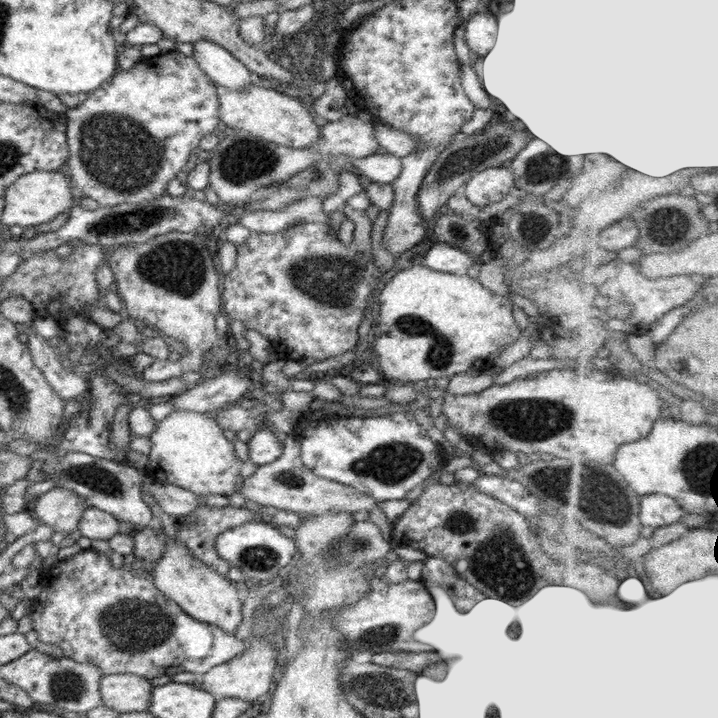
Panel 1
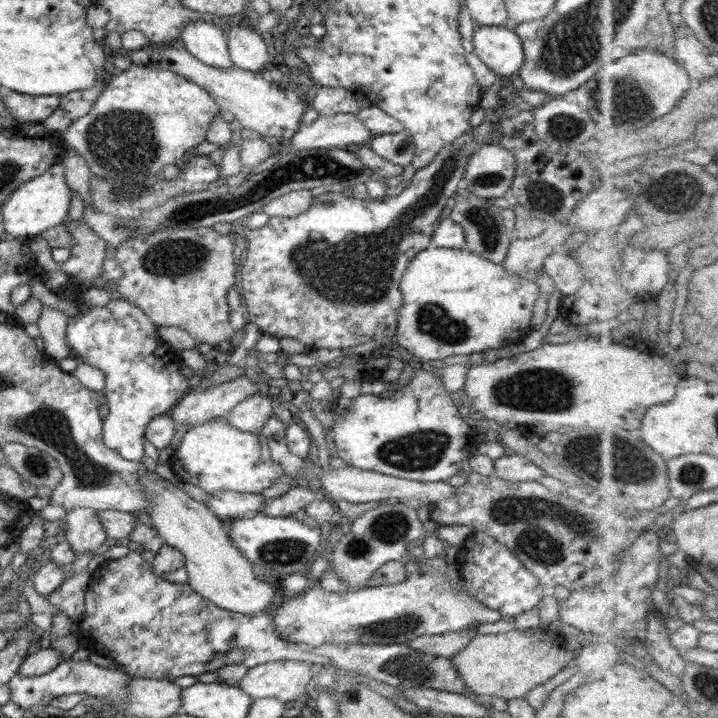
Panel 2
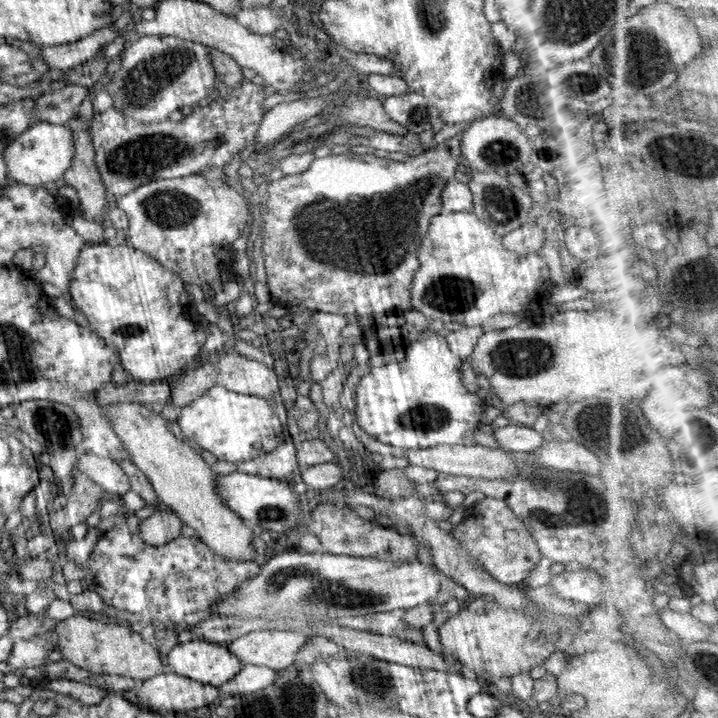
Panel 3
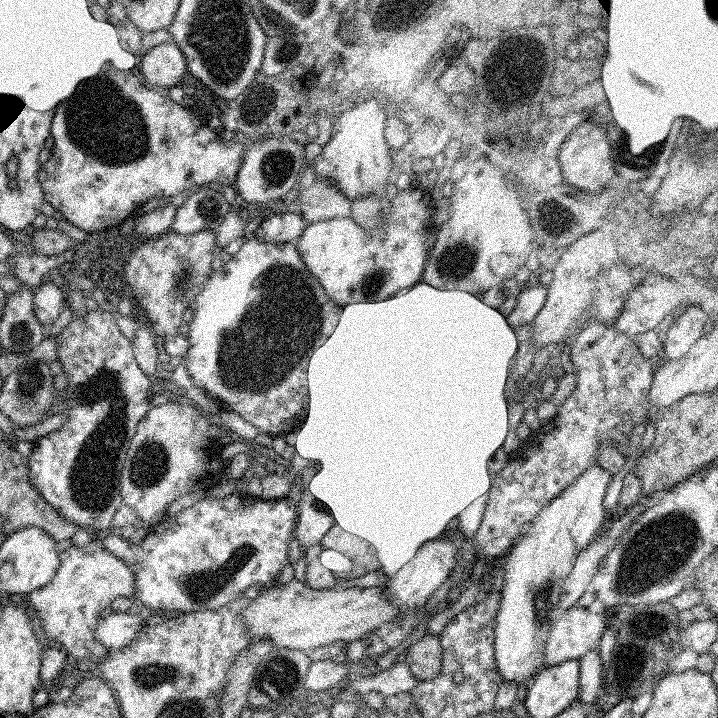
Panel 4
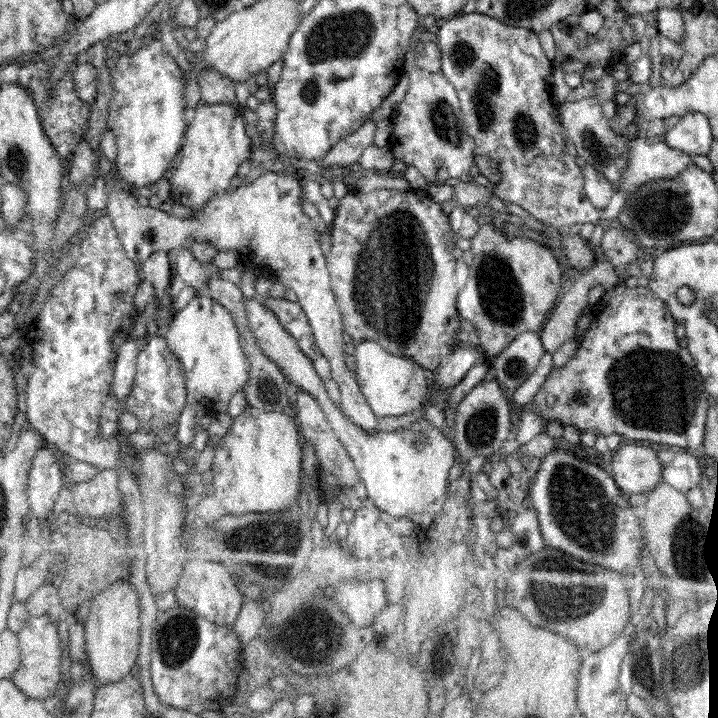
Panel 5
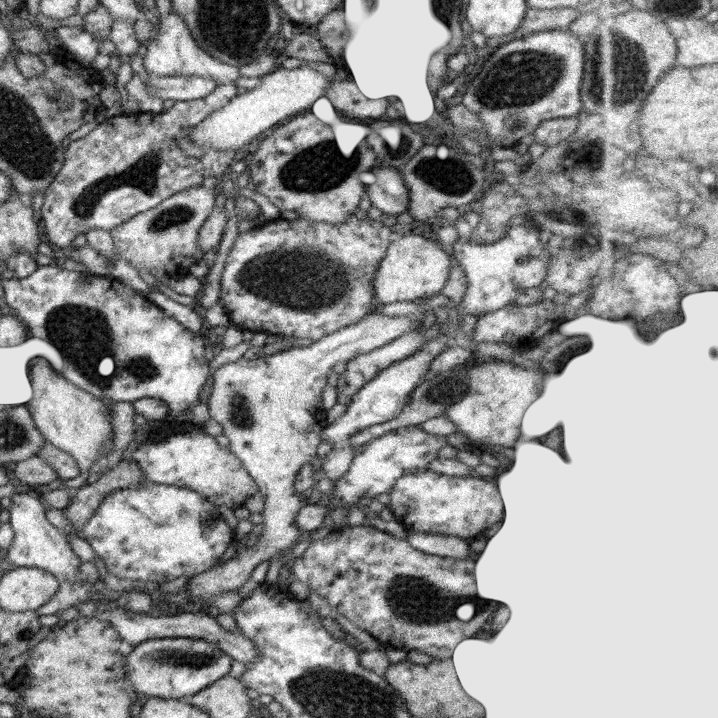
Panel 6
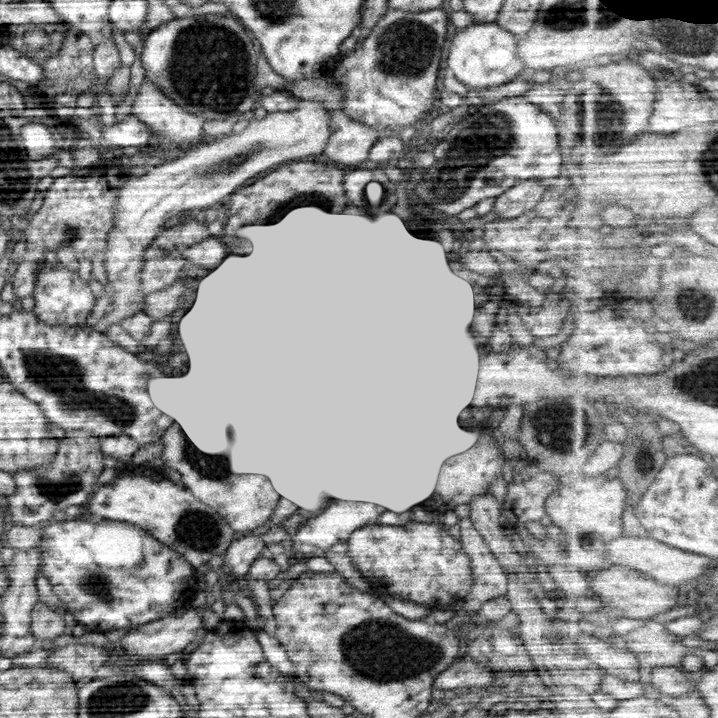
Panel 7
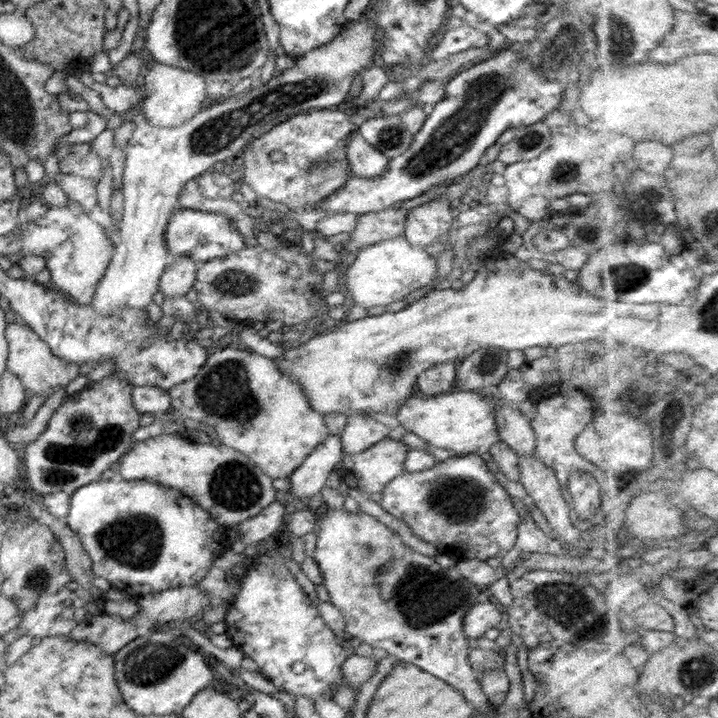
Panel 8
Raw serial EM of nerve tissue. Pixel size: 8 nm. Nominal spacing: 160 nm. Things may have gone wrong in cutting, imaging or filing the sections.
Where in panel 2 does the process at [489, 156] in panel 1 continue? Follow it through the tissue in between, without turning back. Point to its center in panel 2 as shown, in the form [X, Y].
[332, 278]

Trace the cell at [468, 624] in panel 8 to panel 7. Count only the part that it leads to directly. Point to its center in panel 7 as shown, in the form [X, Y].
[459, 677]

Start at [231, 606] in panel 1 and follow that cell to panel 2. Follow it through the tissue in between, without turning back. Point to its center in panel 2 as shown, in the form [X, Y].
[216, 569]

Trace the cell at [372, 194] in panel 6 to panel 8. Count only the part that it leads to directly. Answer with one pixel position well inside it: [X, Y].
[365, 162]

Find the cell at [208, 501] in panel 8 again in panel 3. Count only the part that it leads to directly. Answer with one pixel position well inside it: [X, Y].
[235, 427]

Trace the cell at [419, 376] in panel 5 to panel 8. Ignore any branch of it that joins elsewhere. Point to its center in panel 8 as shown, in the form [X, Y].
[381, 275]

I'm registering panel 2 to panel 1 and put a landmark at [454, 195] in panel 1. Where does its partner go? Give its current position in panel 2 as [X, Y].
[465, 174]

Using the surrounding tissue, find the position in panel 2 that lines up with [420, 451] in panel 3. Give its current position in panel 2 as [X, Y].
[412, 485]

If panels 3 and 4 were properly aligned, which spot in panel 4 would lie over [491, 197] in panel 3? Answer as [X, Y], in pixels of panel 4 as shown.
[315, 190]

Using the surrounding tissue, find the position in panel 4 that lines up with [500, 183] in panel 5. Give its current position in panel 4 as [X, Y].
[127, 373]

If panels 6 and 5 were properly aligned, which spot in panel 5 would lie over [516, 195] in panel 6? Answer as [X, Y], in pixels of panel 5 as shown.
[461, 480]

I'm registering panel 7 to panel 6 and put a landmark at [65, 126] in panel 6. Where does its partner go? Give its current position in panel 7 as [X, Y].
[45, 167]

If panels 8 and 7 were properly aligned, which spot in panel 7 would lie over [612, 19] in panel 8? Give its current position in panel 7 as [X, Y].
[598, 83]

